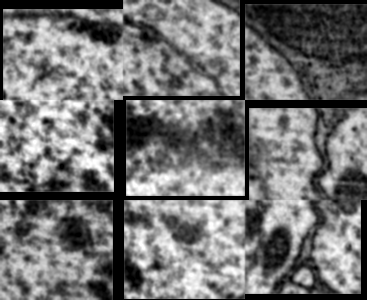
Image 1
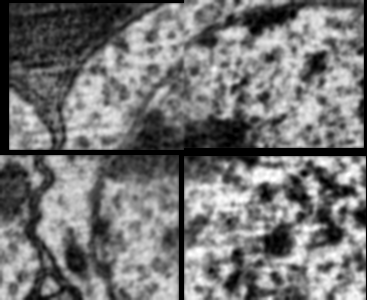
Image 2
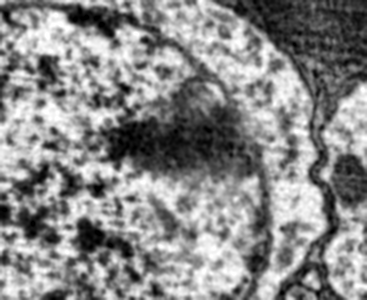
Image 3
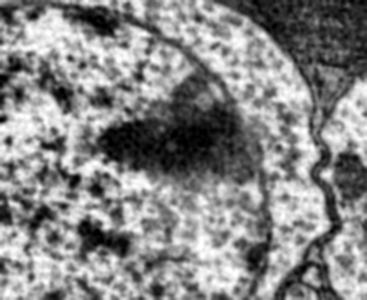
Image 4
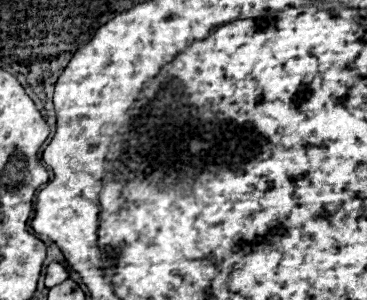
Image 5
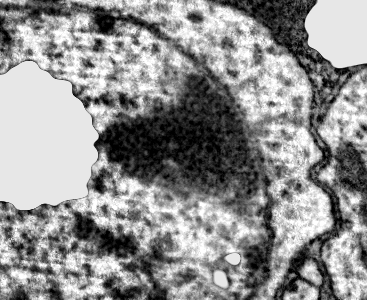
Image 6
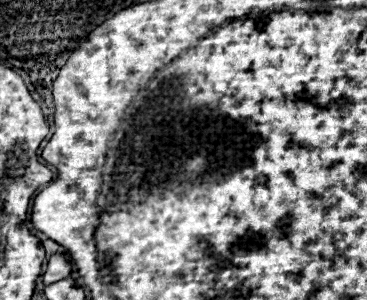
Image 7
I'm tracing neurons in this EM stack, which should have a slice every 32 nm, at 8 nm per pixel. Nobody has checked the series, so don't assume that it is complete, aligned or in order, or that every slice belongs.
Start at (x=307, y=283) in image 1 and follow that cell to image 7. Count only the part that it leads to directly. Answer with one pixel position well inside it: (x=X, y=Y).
(x=58, y=269)

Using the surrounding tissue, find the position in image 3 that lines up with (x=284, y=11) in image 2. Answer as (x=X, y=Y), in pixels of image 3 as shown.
(x=79, y=13)

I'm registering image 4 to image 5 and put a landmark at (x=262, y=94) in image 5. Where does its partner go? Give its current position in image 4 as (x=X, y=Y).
(x=104, y=94)

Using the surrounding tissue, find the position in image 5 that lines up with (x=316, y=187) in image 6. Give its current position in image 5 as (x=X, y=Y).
(x=50, y=187)

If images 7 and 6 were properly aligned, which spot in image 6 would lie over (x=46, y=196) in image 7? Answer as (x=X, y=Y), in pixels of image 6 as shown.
(x=320, y=196)

